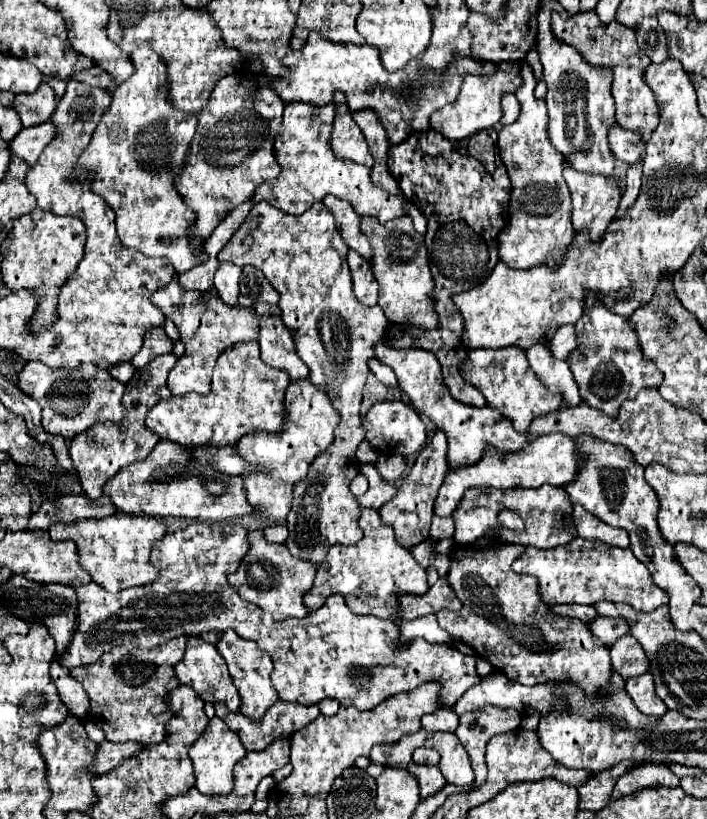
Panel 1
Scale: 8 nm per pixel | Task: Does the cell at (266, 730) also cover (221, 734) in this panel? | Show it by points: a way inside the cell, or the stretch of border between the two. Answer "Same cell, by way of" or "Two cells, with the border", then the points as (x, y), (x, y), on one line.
Two cells, with the border (216, 716), (222, 719), (227, 724), (227, 727), (239, 736), (243, 747), (248, 752)

